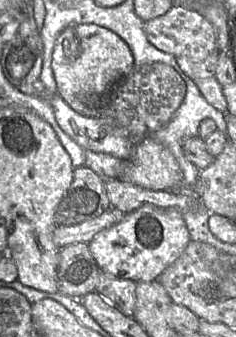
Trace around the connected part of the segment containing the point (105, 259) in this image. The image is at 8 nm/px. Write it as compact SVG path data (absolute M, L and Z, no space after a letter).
M143 206L125 214L119 223L98 233L89 242L89 248L101 271L137 283L158 279L181 255L190 240L183 215L179 212Z

